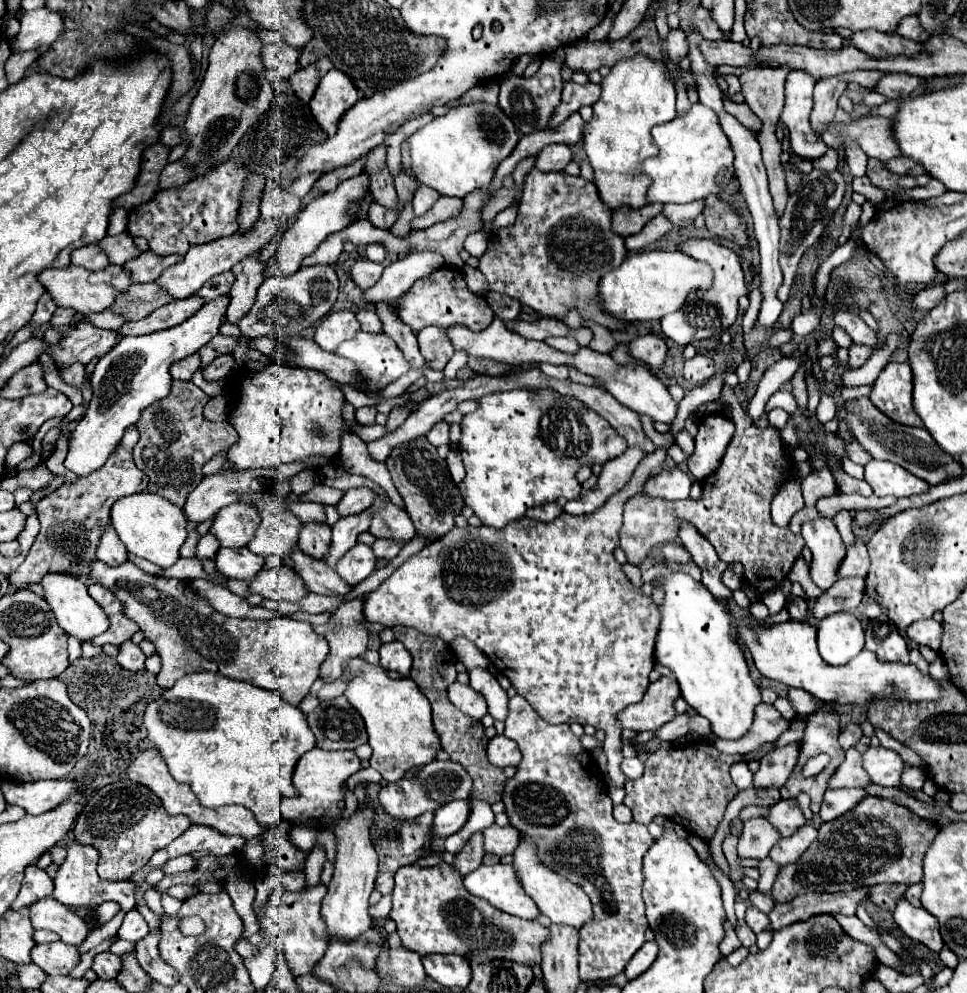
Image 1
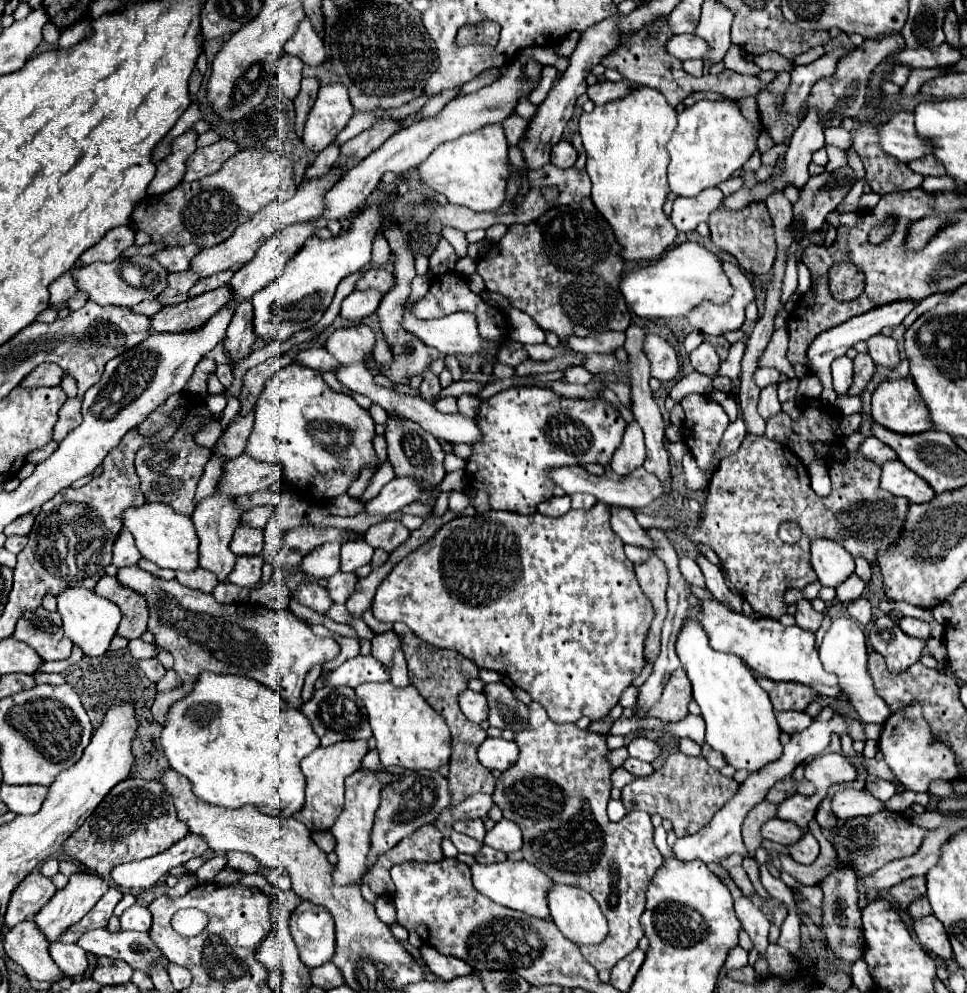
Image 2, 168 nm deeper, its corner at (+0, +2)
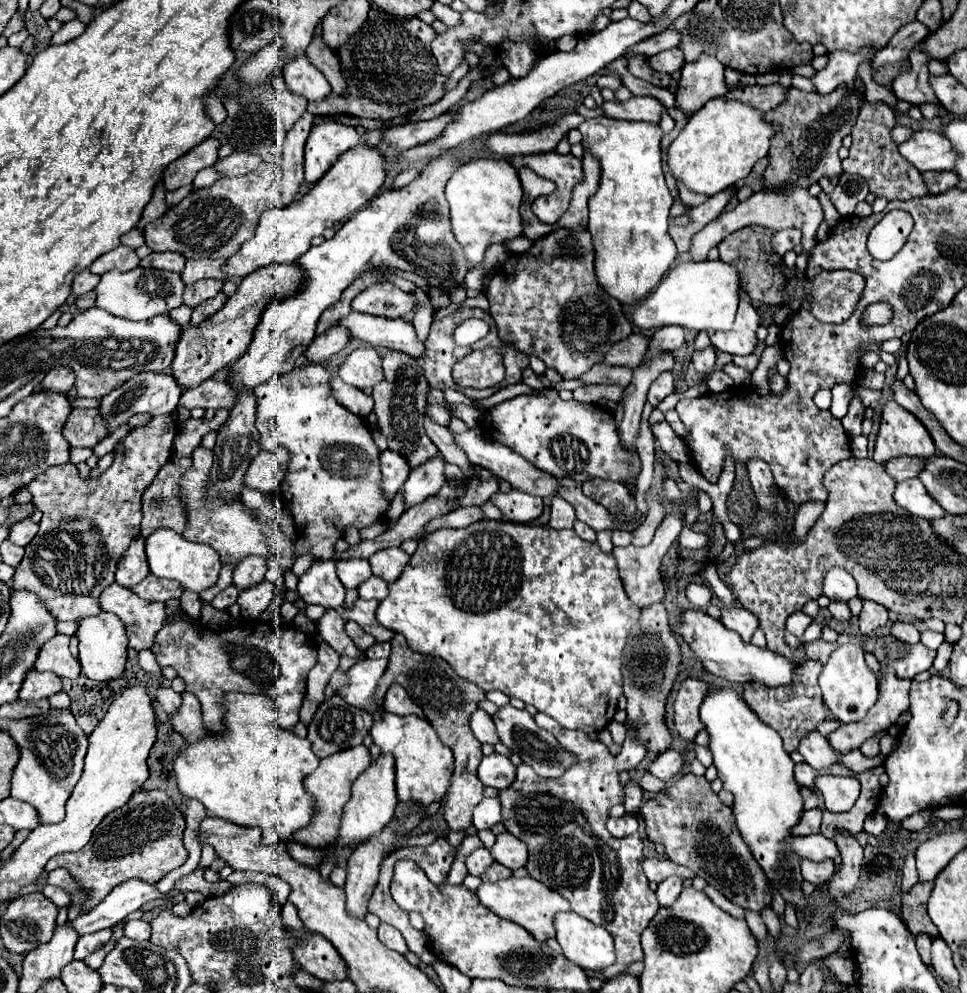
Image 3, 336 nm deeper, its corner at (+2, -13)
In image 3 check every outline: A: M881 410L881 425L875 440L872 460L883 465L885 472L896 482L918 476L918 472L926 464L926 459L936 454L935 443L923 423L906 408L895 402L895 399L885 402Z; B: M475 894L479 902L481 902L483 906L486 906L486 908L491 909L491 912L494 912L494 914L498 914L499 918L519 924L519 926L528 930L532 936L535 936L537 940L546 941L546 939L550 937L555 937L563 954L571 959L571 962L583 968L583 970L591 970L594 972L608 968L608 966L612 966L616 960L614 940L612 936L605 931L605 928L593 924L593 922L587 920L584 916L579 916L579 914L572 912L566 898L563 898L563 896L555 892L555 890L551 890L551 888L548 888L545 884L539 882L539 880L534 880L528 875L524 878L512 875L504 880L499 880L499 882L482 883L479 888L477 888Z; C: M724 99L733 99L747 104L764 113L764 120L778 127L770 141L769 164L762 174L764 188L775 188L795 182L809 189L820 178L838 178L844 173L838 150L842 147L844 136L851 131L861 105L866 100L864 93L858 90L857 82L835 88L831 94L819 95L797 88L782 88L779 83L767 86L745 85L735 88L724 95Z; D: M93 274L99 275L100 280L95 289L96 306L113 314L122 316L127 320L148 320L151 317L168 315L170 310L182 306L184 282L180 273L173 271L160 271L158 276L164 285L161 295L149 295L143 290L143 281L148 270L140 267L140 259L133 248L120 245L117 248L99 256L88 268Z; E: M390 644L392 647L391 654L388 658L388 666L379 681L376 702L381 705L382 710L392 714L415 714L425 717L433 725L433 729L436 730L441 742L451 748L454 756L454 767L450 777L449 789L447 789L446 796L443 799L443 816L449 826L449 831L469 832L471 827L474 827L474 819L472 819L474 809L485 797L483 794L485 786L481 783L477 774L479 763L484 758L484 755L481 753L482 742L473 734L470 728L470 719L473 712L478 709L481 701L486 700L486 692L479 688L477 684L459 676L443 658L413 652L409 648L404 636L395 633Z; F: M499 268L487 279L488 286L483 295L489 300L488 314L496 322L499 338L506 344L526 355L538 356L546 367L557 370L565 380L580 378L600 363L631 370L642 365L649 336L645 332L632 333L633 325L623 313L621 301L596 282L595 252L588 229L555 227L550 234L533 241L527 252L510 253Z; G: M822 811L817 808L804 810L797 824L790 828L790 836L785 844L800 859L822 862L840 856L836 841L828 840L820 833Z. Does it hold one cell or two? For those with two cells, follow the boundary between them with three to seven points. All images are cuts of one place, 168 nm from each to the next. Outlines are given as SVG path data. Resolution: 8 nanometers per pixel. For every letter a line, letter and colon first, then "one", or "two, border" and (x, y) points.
A: two, border (925, 459), (918, 456), (900, 456), (881, 464)
B: two, border (570, 911), (559, 911), (553, 917), (555, 937)
C: two, border (786, 89), (785, 97), (782, 101), (764, 113)
D: two, border (139, 267), (134, 267), (127, 271), (113, 269), (100, 276)
E: two, border (381, 705), (386, 690), (394, 682), (397, 682), (420, 707), (424, 716)
F: two, border (632, 333), (616, 342), (606, 352), (601, 360), (602, 362)
G: two, border (819, 833), (805, 835), (792, 836)

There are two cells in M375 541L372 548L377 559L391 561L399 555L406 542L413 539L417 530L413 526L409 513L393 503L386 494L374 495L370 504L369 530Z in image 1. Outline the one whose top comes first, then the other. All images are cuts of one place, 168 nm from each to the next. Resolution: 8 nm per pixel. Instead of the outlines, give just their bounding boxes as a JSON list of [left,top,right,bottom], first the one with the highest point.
[[369,494,417,542],[372,537,406,561]]

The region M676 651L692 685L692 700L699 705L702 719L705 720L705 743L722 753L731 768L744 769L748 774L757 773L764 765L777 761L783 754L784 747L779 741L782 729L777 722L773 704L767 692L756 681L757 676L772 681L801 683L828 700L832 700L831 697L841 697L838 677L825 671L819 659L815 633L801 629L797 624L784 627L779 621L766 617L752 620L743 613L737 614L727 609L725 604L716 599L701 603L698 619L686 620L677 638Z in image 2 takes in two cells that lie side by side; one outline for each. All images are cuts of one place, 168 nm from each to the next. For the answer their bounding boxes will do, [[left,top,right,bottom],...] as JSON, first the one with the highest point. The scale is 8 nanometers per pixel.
[[698,599,841,700],[676,620,783,774]]

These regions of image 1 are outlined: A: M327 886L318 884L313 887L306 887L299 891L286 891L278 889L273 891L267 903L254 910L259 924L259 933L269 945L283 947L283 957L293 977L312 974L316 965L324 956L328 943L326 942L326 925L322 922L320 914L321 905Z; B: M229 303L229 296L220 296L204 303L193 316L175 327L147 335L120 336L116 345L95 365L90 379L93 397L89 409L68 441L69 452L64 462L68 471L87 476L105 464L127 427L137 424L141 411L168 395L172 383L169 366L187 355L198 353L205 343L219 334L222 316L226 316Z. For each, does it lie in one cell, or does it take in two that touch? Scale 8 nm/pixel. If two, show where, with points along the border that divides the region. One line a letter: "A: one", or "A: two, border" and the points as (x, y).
A: one
B: one

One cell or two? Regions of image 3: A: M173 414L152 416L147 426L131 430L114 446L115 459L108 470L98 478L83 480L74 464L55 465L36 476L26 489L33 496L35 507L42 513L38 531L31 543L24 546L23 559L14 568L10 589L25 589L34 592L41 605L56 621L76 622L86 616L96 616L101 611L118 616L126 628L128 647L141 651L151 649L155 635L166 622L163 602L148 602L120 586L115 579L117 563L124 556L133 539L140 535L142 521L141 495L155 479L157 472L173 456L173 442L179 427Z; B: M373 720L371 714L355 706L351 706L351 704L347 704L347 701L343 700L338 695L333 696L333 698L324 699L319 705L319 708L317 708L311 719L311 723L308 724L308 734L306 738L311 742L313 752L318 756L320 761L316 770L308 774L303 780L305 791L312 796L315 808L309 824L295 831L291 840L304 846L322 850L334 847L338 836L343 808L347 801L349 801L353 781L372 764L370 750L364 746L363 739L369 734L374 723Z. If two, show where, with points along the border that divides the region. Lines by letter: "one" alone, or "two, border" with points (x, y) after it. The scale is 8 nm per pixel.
A: two, border (116, 581), (111, 583), (99, 595), (99, 606), (102, 610)
B: two, border (362, 744), (336, 751), (320, 759)

